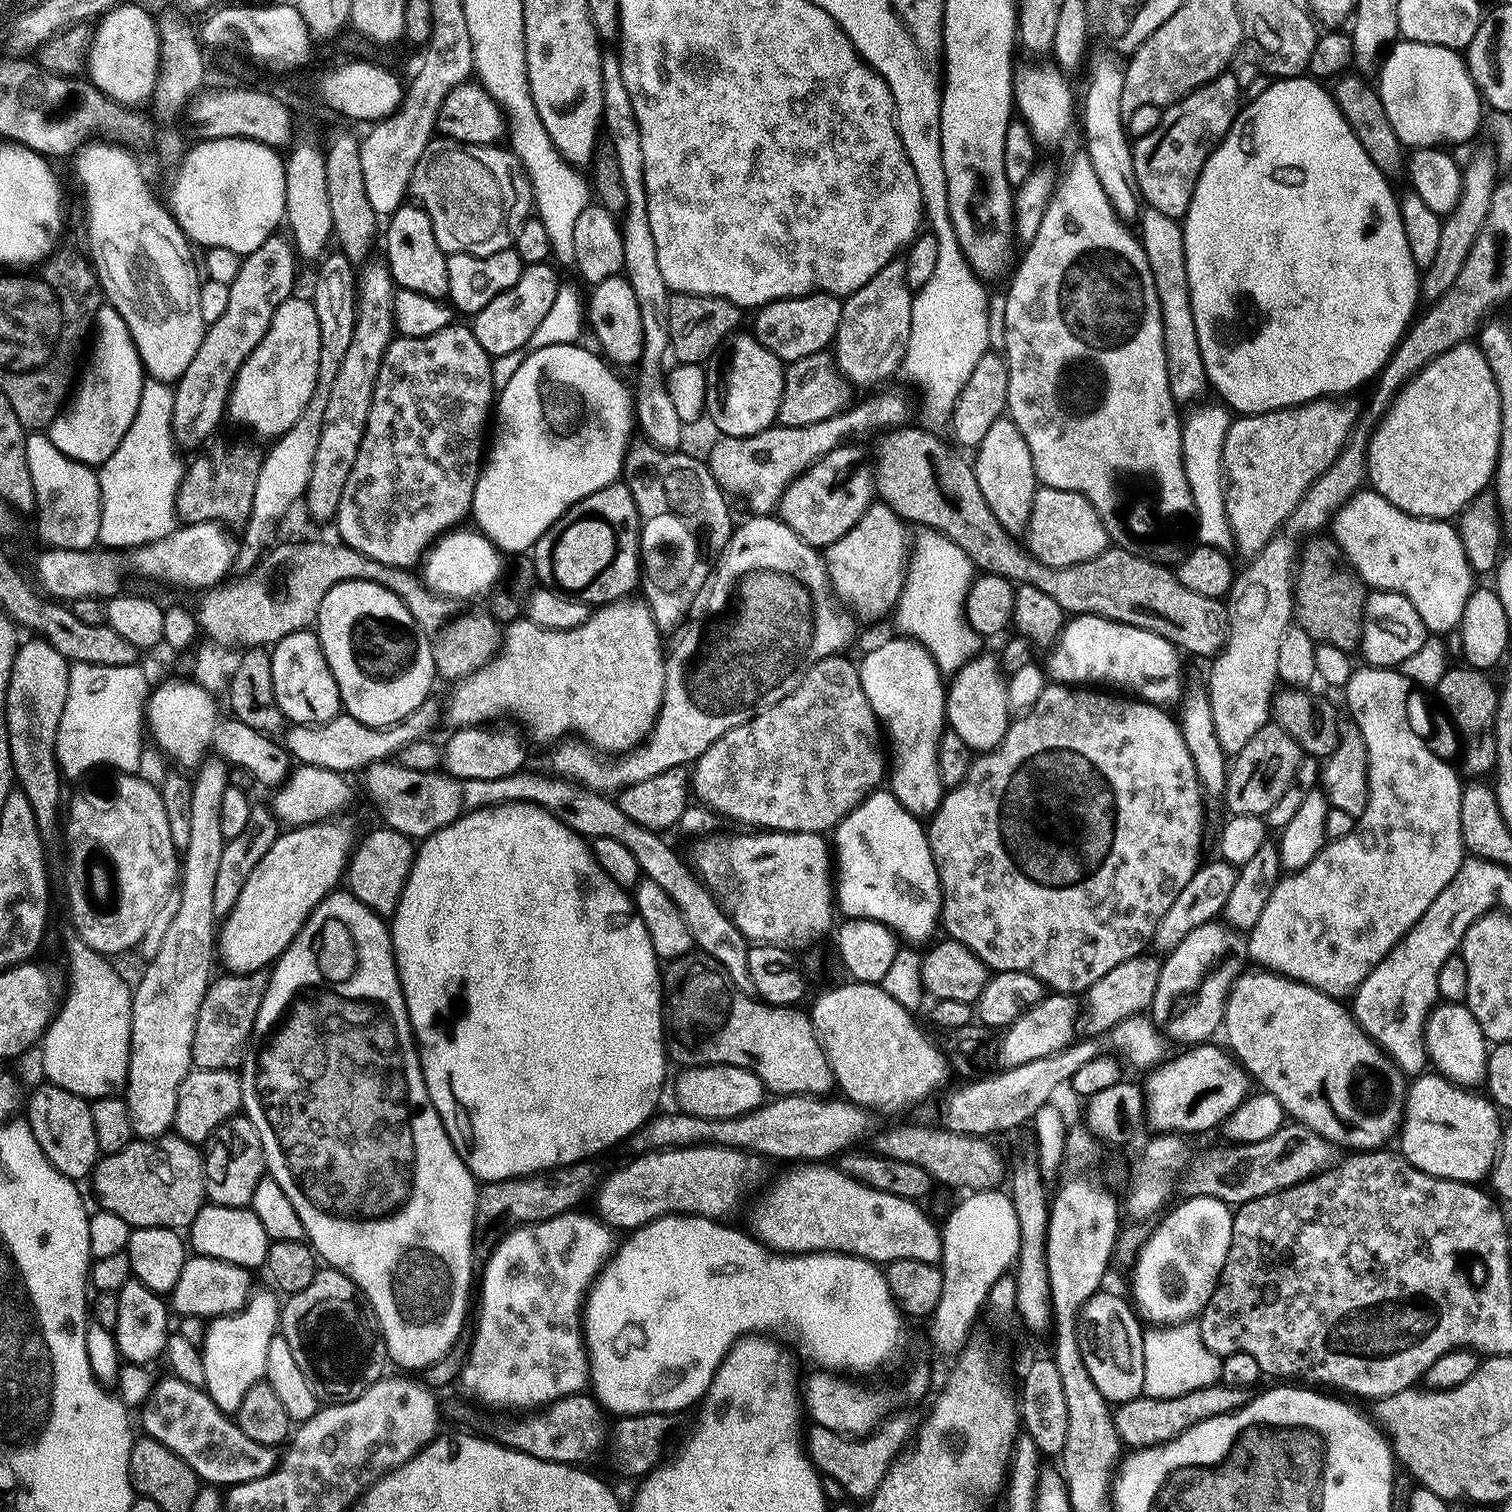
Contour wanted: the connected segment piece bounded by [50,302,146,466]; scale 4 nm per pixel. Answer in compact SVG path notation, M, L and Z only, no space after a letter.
M101 303L96 312L90 352L91 348L88 369L85 372L83 369L75 385L74 395L52 421L50 437L54 446L70 459L99 466L106 458L110 458L110 454L114 454L118 442L122 442L126 430L130 430L130 422L134 422L134 414L138 410L138 398L142 394L146 373L126 322L110 303Z

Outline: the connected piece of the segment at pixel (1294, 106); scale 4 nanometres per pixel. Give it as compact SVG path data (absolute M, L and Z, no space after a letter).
M1301 74L1290 77L1288 79L1273 79L1269 88L1264 88L1252 101L1245 103L1241 107L1240 112L1236 116L1236 120L1230 126L1230 130L1221 140L1219 146L1210 154L1210 158L1206 162L1206 166L1202 170L1202 174L1198 178L1198 186L1192 195L1192 201L1188 207L1188 212L1182 221L1182 227L1185 240L1185 260L1186 275L1189 278L1189 294L1190 306L1193 308L1194 324L1197 326L1198 346L1201 348L1202 362L1205 364L1205 374L1207 383L1210 385L1211 391L1216 391L1221 396L1223 403L1227 405L1233 413L1251 414L1254 412L1269 412L1275 408L1291 408L1294 404L1305 404L1308 400L1319 400L1321 398L1340 398L1345 394L1352 394L1355 388L1360 388L1364 383L1375 381L1380 375L1380 371L1384 369L1384 364L1392 357L1392 351L1399 344L1401 338L1405 336L1410 325L1414 320L1412 311L1416 308L1416 300L1421 299L1420 282L1421 273L1418 271L1411 257L1409 243L1406 242L1406 233L1403 230L1402 214L1400 213L1400 201L1397 193L1392 193L1389 177L1378 170L1378 166L1374 166L1374 162L1370 162L1370 154L1366 154L1366 150L1362 150L1362 142L1358 142L1358 138L1354 134L1354 130L1350 130L1350 126L1346 122L1346 118L1338 110L1336 101L1332 99L1331 91L1323 83L1317 82L1315 79L1309 78L1307 75Z

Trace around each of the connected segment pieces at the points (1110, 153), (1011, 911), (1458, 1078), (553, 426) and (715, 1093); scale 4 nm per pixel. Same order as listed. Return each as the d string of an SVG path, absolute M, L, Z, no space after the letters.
M1096 60L1092 64L1092 74L1088 80L1088 90L1082 96L1082 124L1084 120L1084 148L1088 160L1110 198L1110 206L1119 214L1120 219L1132 222L1141 215L1142 201L1136 186L1133 141L1126 127L1126 118L1122 114L1122 86L1124 68L1116 60Z
M1045 683L1032 708L1009 723L1000 744L989 752L979 753L971 761L964 781L957 788L943 793L939 808L926 824L930 854L940 875L940 924L948 931L945 933L962 942L962 946L971 950L993 973L1032 974L1056 994L1083 993L1119 963L1141 955L1155 937L1158 922L1162 922L1174 898L1182 894L1186 882L1194 878L1202 863L1200 843L1204 840L1206 797L1201 791L1179 723L1168 713L1171 711L1161 705L1124 694L1111 696L1108 690L1091 692L1088 688L1091 687Z
M1437 1003L1424 1027L1424 1045L1428 1048L1428 1059L1434 1068L1436 1064L1435 1071L1448 1077L1453 1084L1476 1086L1472 1084L1479 1080L1481 1083L1487 1077L1490 1048L1467 1003Z
M579 343L555 344L554 346L542 346L542 350L528 352L524 357L522 366L510 374L510 382L502 385L498 392L498 403L494 408L494 428L496 424L496 437L491 437L490 447L486 452L486 459L480 469L480 477L474 490L472 499L471 519L476 519L475 527L483 532L487 539L496 545L501 553L516 552L524 554L536 547L538 538L554 526L554 522L568 509L574 507L582 498L602 490L608 484L617 483L618 477L624 471L624 456L628 452L628 445L633 439L634 432L634 396L628 388L611 372L609 361L603 355L591 352L588 348L580 348Z
M703 1064L697 1068L684 1068L681 1073L676 1080L675 1107L691 1116L711 1120L734 1118L752 1112L765 1103L764 1083L754 1074L750 1074L750 1070L725 1064Z

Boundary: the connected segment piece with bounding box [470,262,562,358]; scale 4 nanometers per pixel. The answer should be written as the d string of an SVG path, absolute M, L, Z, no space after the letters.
M548 262L525 264L518 282L514 282L510 290L502 290L498 298L490 298L490 302L471 317L474 338L478 338L478 346L482 346L488 356L495 358L527 349L530 338L534 338L534 330L538 330L542 318L546 318L550 306L554 306L554 298L558 298L562 277L550 265Z

